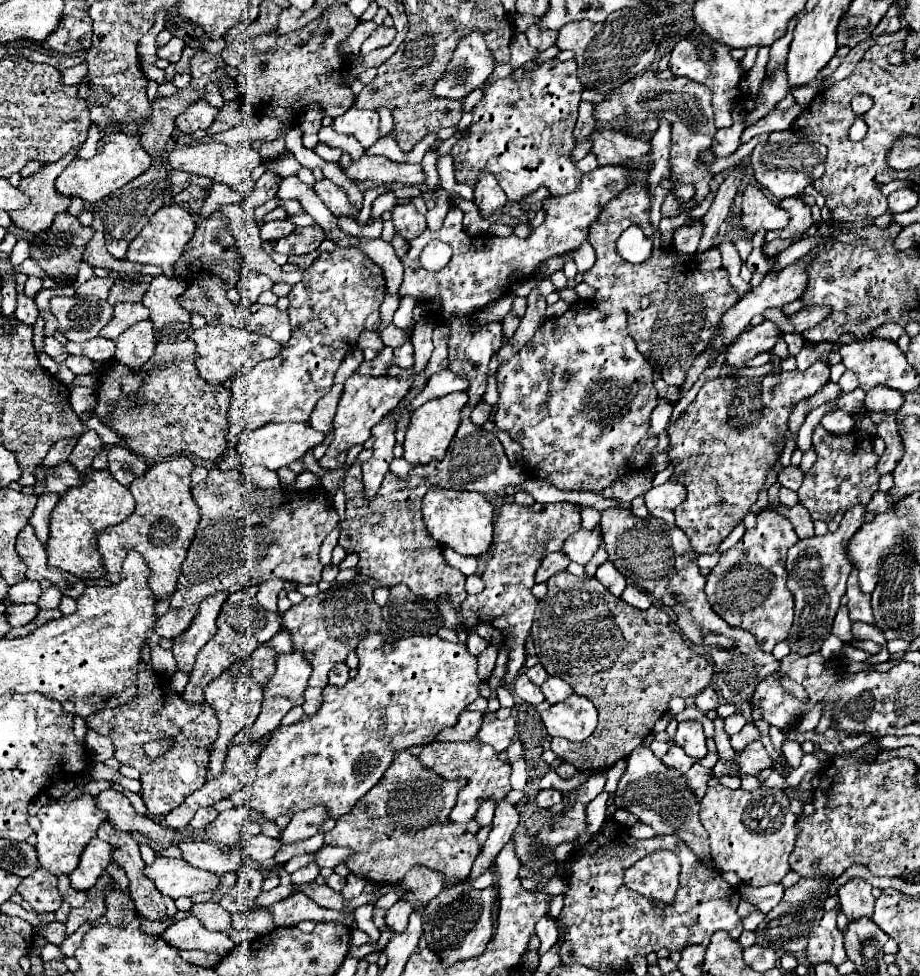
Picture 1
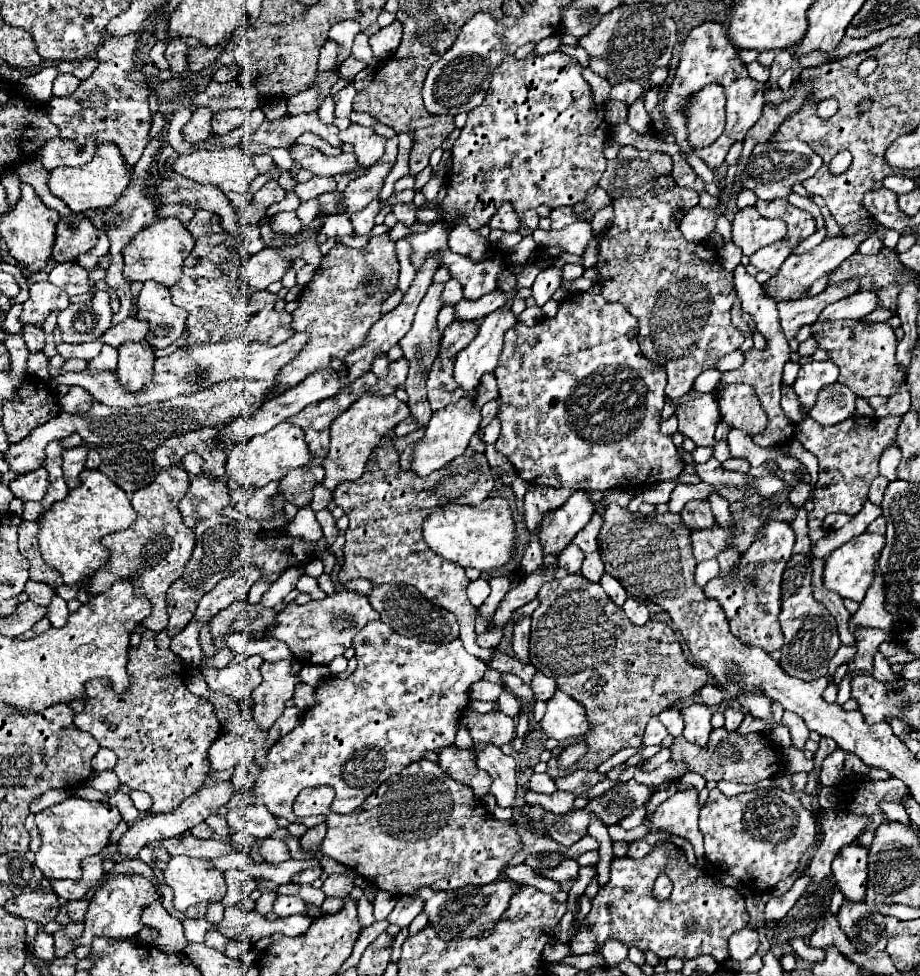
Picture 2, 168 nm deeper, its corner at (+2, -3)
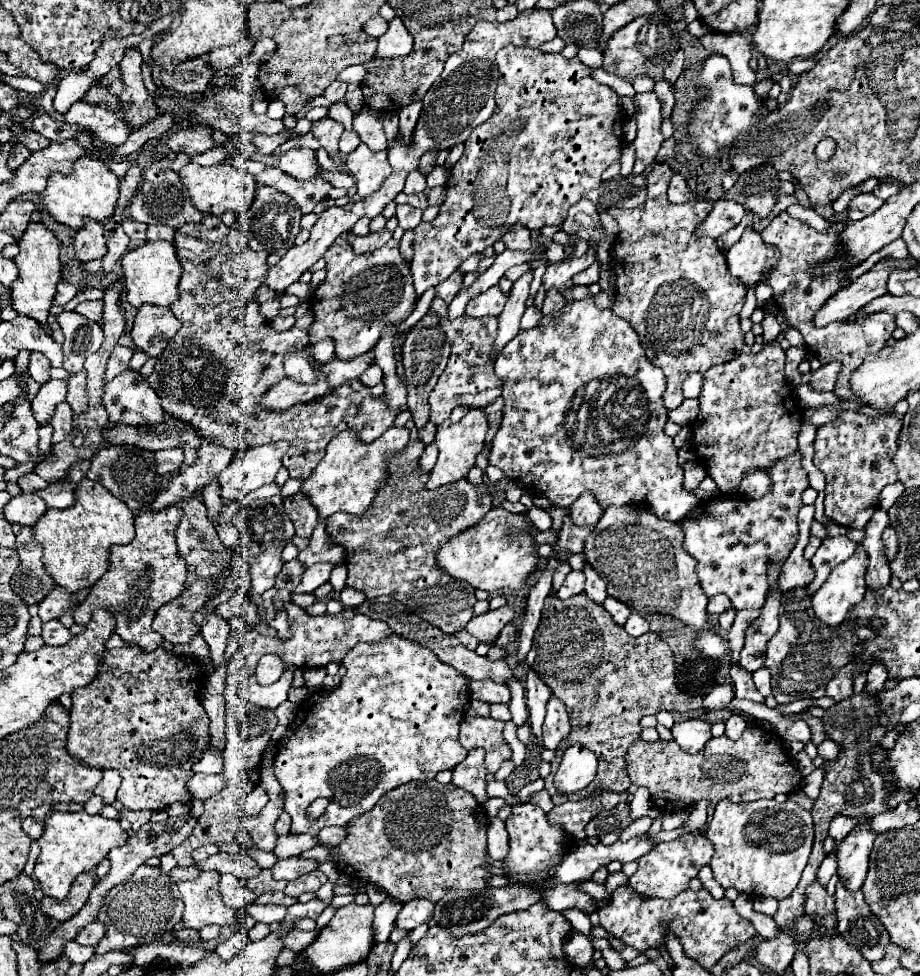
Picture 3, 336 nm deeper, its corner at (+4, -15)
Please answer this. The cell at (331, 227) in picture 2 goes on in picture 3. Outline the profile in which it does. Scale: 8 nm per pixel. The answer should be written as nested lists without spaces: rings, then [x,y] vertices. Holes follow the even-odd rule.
[[[388,230],[370,232],[370,234],[362,236],[362,238],[354,236],[352,232],[348,232],[348,234],[346,234],[346,240],[350,242],[352,250],[356,250],[356,252],[360,252],[360,254],[364,254],[364,252],[370,252],[370,250],[374,250],[374,248],[384,246],[390,238],[392,238],[392,232],[388,232]]]

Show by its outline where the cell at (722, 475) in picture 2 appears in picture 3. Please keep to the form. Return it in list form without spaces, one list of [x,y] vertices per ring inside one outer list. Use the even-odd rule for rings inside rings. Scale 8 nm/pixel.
[[[699,459],[689,460],[684,466],[683,486],[688,492],[694,492],[698,484],[707,476],[706,468]]]

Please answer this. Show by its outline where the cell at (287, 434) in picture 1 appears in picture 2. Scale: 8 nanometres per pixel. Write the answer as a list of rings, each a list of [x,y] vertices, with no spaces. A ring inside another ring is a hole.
[[[280,422],[270,432],[262,434],[262,436],[254,436],[252,440],[248,440],[244,444],[236,444],[226,460],[226,476],[244,488],[250,488],[250,486],[260,488],[272,480],[282,480],[288,474],[288,470],[292,470],[292,468],[306,466],[310,458],[312,456],[304,442],[302,428],[298,428],[290,422]]]

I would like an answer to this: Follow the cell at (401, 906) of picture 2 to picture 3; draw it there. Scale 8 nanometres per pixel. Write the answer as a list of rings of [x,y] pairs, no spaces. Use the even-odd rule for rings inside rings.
[[[410,900],[402,906],[396,918],[396,926],[402,930],[412,930],[420,924],[430,922],[432,912],[434,912],[434,904],[430,900]]]

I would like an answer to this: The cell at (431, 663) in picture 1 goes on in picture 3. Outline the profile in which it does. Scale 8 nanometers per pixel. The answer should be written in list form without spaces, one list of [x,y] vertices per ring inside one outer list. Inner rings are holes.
[[[396,634],[392,636],[386,636],[382,640],[374,640],[374,642],[360,642],[356,644],[342,660],[342,664],[346,666],[346,674],[342,676],[342,682],[336,690],[324,694],[324,690],[320,692],[314,692],[310,694],[300,706],[298,706],[298,712],[296,712],[296,720],[288,726],[286,734],[282,736],[282,740],[278,742],[278,754],[276,754],[276,762],[274,762],[274,774],[278,778],[278,782],[282,784],[284,788],[284,796],[286,796],[286,806],[284,810],[290,814],[292,818],[292,832],[294,834],[310,834],[310,836],[316,836],[318,830],[326,828],[326,826],[346,826],[352,818],[356,816],[362,816],[364,812],[368,812],[370,808],[374,808],[374,804],[378,802],[378,798],[382,794],[386,794],[388,790],[396,788],[396,786],[402,786],[410,780],[424,780],[424,778],[434,778],[440,770],[450,770],[454,768],[456,764],[460,764],[468,750],[460,746],[458,742],[458,726],[468,710],[468,704],[470,704],[470,688],[468,688],[468,678],[460,672],[456,672],[456,668],[450,668],[448,664],[440,662],[436,656],[432,656],[432,652],[428,652],[428,648],[420,648]],[[316,798],[328,798],[330,804],[324,812],[324,816],[320,816],[318,820],[308,820],[306,818],[306,808],[316,800]]]

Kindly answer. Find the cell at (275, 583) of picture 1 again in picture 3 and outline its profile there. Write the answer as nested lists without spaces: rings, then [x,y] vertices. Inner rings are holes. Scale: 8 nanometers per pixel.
[[[320,562],[320,564],[314,564],[314,566],[306,568],[304,574],[302,574],[300,584],[298,584],[296,590],[294,590],[294,594],[314,592],[320,584],[324,584],[324,582],[330,578],[330,570],[332,570],[332,564],[328,564],[328,562],[326,562],[326,564]]]

